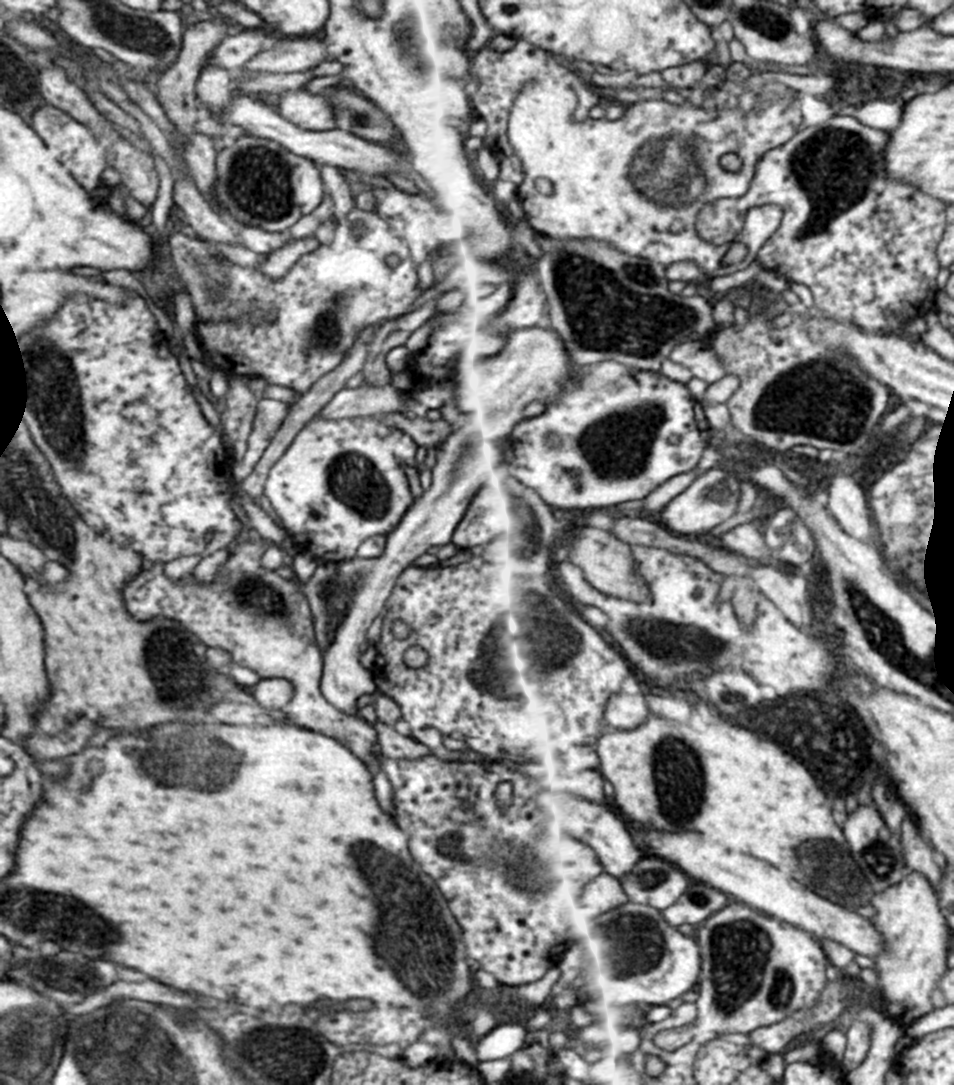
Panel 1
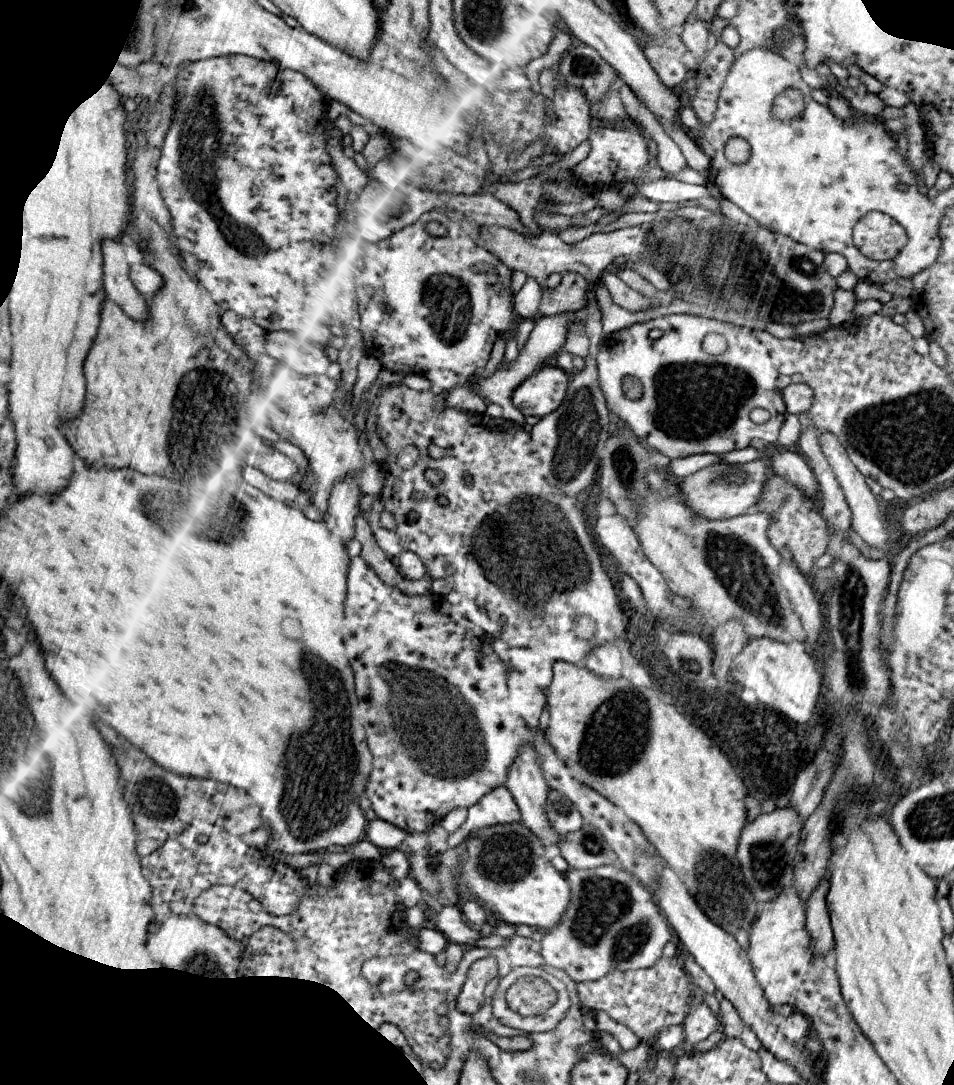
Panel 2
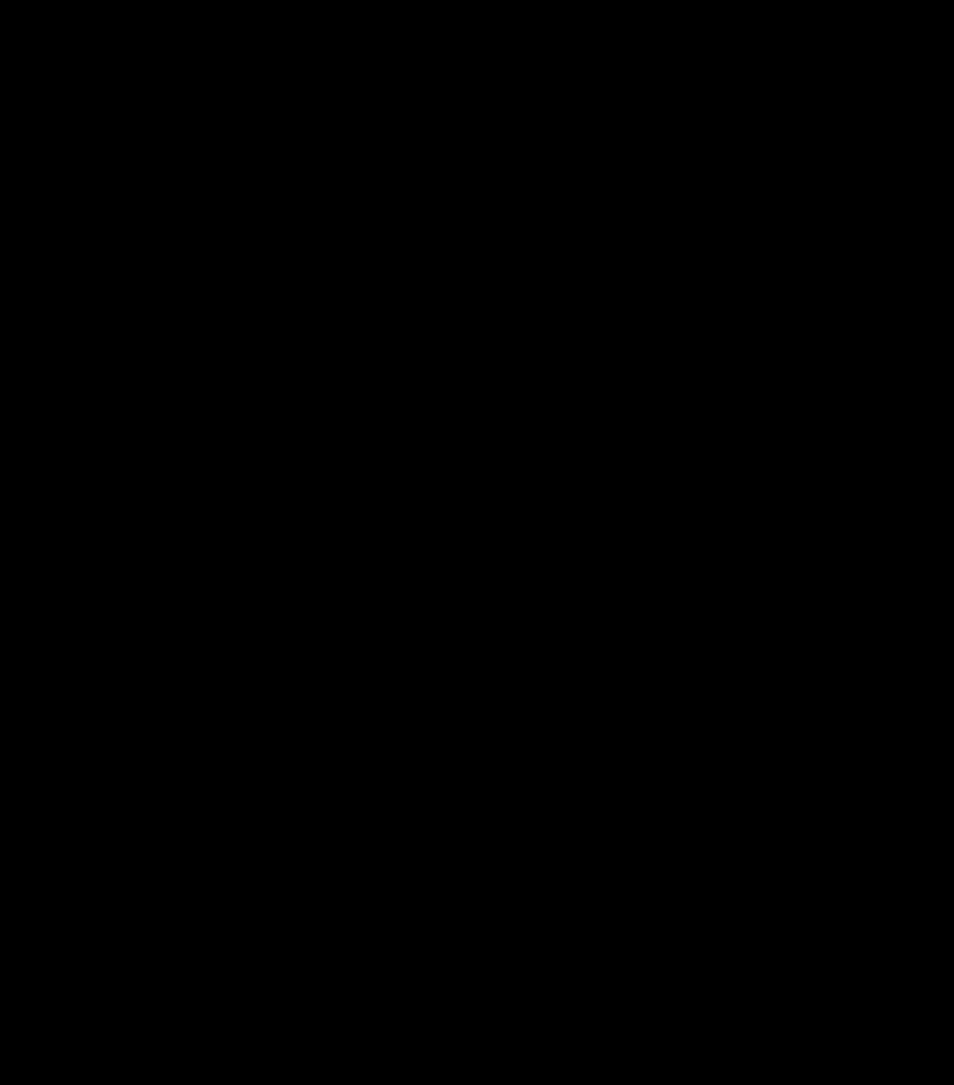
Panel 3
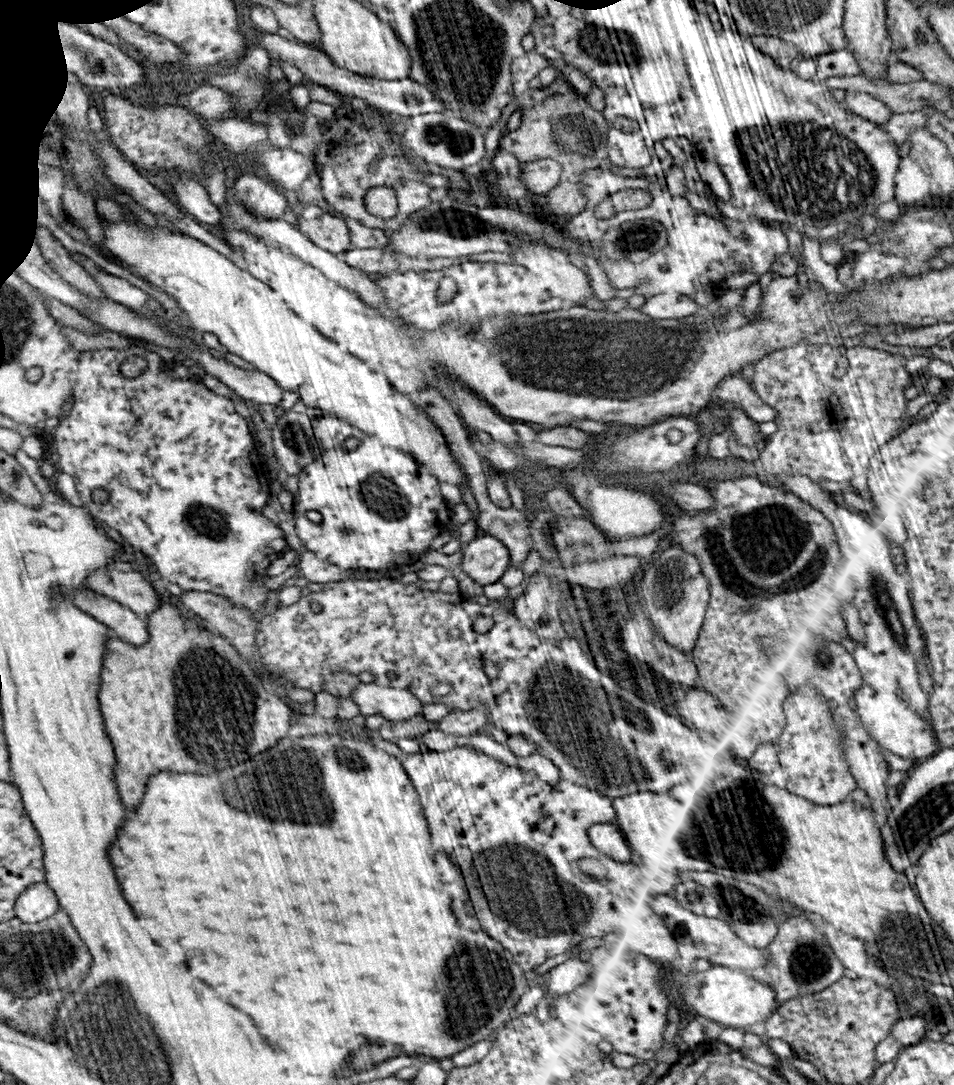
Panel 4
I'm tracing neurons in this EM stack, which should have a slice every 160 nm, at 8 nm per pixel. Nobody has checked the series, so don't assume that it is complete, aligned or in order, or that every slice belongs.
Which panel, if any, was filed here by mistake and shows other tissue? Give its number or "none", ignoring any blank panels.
none

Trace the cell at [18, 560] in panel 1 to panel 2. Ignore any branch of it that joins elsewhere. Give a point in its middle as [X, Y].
[118, 285]

